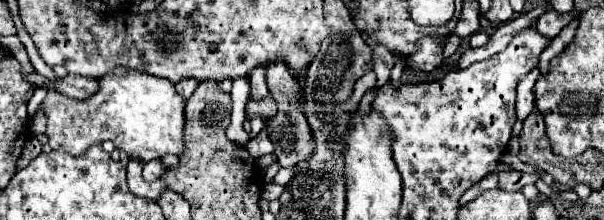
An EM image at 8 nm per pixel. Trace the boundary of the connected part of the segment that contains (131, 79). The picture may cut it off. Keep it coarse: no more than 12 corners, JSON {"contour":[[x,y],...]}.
{"contour":[[115,67],[81,113],[49,91],[49,145],[111,139],[143,163],[183,151],[185,99],[169,79]]}

